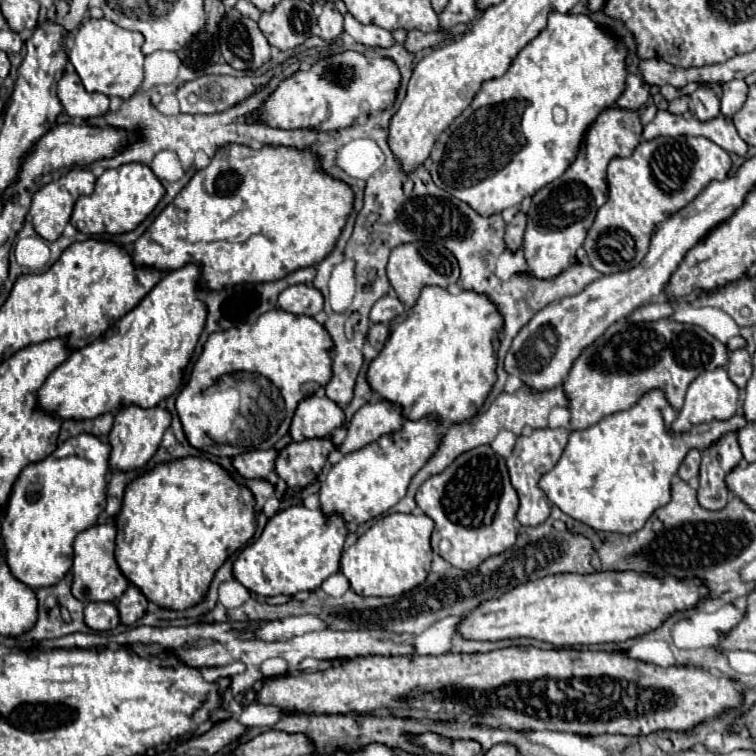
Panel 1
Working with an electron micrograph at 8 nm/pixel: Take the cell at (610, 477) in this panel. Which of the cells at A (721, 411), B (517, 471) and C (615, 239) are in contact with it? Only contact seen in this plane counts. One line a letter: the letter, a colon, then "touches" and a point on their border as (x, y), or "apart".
A: touches (697, 423)
B: touches (550, 469)
C: apart

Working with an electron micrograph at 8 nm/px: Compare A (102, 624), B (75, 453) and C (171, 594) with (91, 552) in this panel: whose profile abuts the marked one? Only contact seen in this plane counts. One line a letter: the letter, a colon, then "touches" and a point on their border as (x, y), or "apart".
A: touches (100, 601)
B: touches (74, 540)
C: touches (115, 559)

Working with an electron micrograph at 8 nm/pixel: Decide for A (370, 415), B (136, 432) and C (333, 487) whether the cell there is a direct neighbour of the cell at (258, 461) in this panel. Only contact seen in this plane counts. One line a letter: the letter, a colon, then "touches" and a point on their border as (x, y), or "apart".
A: apart
B: apart
C: apart

